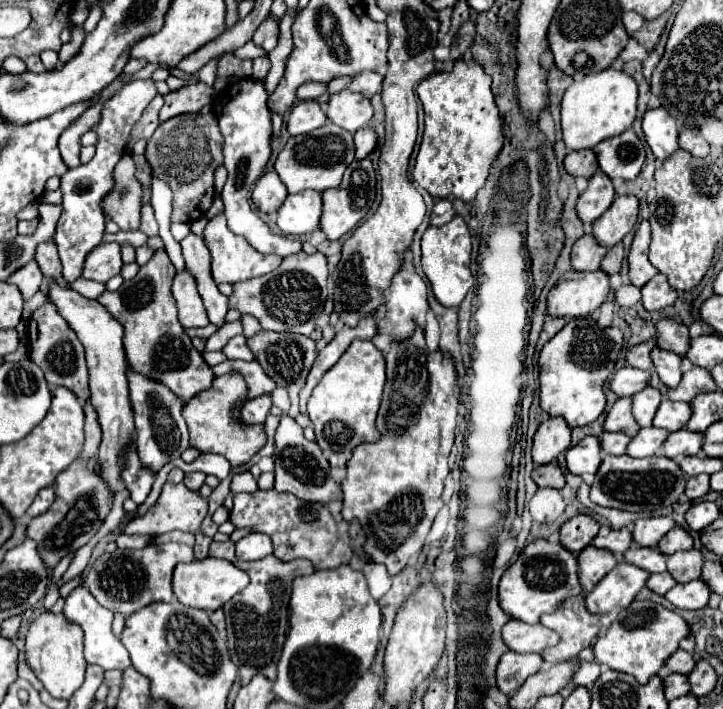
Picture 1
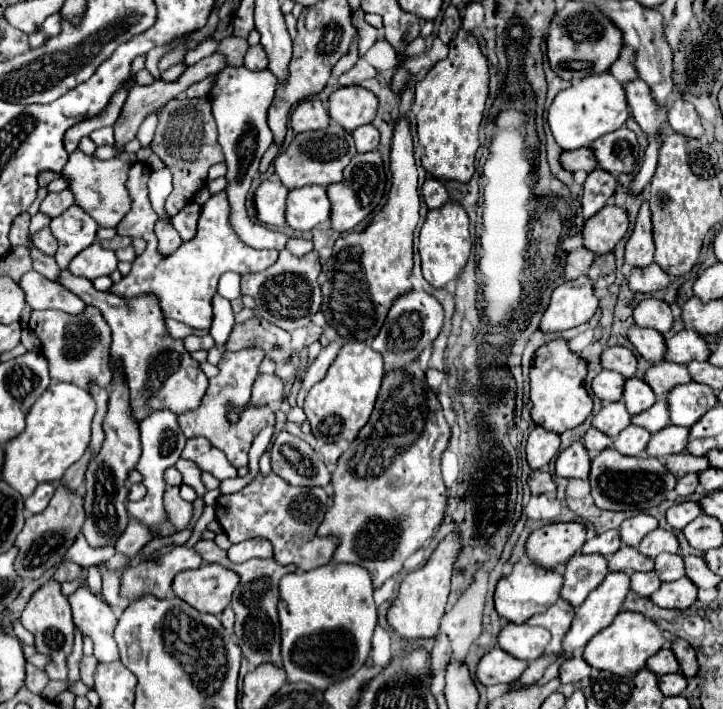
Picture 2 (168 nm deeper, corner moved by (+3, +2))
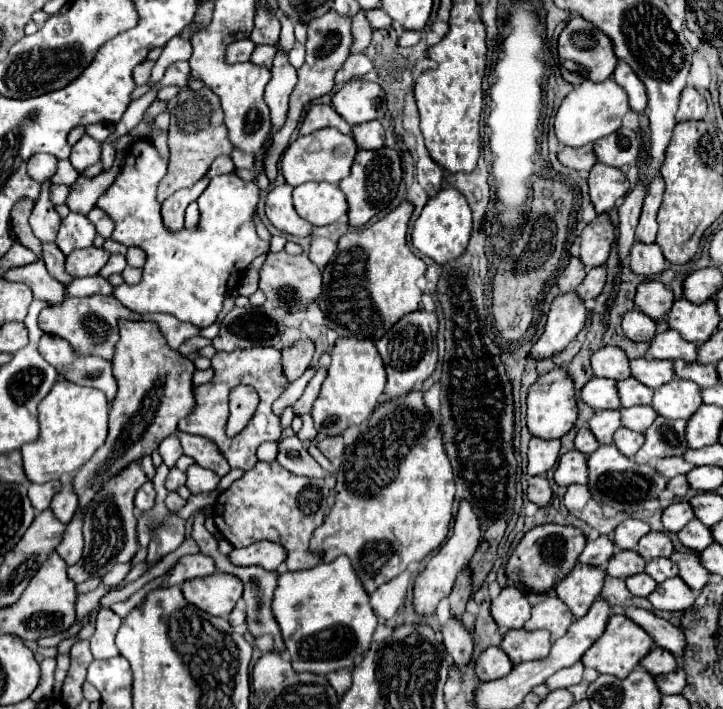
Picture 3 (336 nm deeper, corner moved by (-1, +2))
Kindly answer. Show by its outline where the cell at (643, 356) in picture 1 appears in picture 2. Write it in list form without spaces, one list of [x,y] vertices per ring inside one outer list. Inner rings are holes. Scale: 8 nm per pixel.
[[[612,346],[602,352],[602,368],[606,370],[616,370],[622,376],[630,378],[636,372],[636,356],[630,348],[626,346]]]

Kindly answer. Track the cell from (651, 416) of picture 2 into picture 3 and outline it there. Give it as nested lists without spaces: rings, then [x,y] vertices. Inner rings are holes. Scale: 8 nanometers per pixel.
[[[632,406],[632,408],[622,408],[622,426],[634,432],[644,432],[644,428],[648,428],[648,424],[652,424],[652,420],[656,418],[656,412],[652,412],[652,408],[648,406]]]

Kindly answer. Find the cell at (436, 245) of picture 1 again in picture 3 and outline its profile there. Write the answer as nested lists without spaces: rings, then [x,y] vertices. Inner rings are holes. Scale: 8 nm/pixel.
[[[446,188],[426,202],[418,220],[414,222],[410,236],[416,250],[420,250],[424,256],[432,258],[438,264],[444,264],[448,260],[456,260],[460,252],[464,252],[470,240],[470,232],[472,232],[472,212],[466,198],[456,188]]]

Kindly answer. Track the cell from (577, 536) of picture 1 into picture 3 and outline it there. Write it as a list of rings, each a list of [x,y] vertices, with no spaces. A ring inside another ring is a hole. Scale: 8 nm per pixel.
[[[560,524],[536,526],[530,532],[526,532],[518,542],[518,546],[514,548],[506,564],[506,576],[516,586],[520,586],[530,594],[544,594],[570,574],[570,570],[578,562],[580,552],[584,550],[584,544],[586,544],[586,538],[582,530],[574,526],[560,526]]]

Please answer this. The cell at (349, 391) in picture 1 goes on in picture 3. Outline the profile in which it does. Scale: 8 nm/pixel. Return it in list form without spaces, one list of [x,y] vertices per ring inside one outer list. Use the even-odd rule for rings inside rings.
[[[338,338],[330,356],[332,362],[328,366],[326,380],[322,382],[320,396],[316,398],[312,408],[314,426],[320,436],[336,436],[342,434],[348,426],[368,420],[387,382],[383,360],[370,338]]]

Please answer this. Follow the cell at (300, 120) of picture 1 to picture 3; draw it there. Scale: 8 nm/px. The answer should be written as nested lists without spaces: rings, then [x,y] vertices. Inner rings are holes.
[[[314,104],[310,106],[304,122],[302,122],[302,128],[300,128],[300,134],[310,134],[310,132],[316,132],[320,128],[338,128],[342,134],[352,134],[352,126],[348,126],[348,122],[334,112],[332,106],[326,106],[326,104]]]

